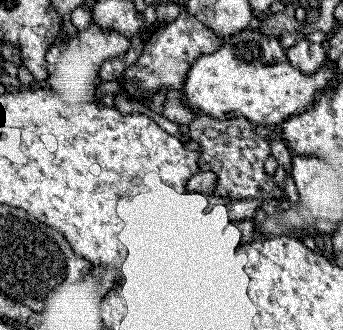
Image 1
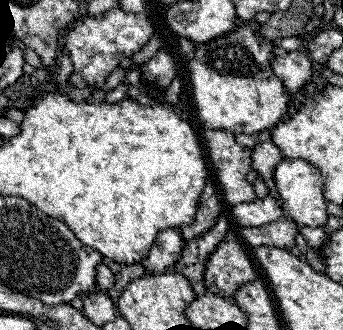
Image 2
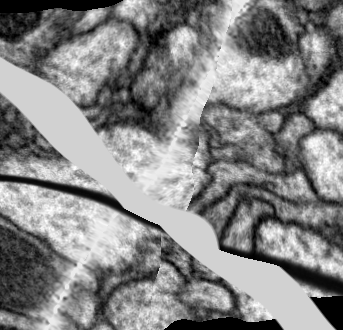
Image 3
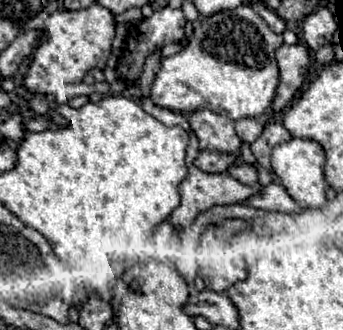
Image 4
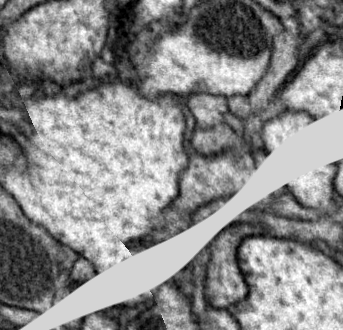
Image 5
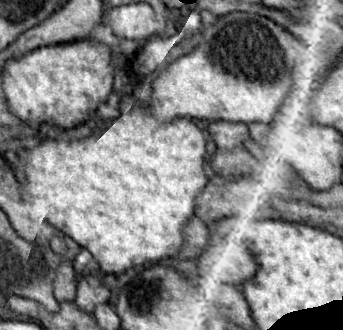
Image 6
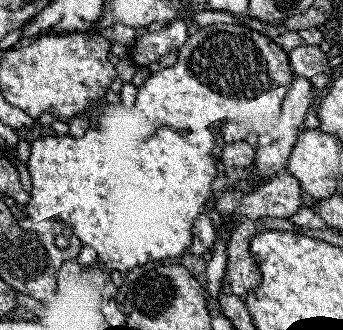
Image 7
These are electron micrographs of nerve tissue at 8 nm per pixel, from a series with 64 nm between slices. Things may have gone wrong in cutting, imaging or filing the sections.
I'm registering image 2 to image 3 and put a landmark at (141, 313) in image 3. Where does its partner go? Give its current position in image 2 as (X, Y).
(157, 307)

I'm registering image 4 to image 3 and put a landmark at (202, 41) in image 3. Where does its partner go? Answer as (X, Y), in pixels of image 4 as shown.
(187, 19)

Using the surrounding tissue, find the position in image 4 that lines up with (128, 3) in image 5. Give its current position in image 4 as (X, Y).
(133, 24)

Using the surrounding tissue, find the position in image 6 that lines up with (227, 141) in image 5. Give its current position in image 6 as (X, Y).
(250, 168)

